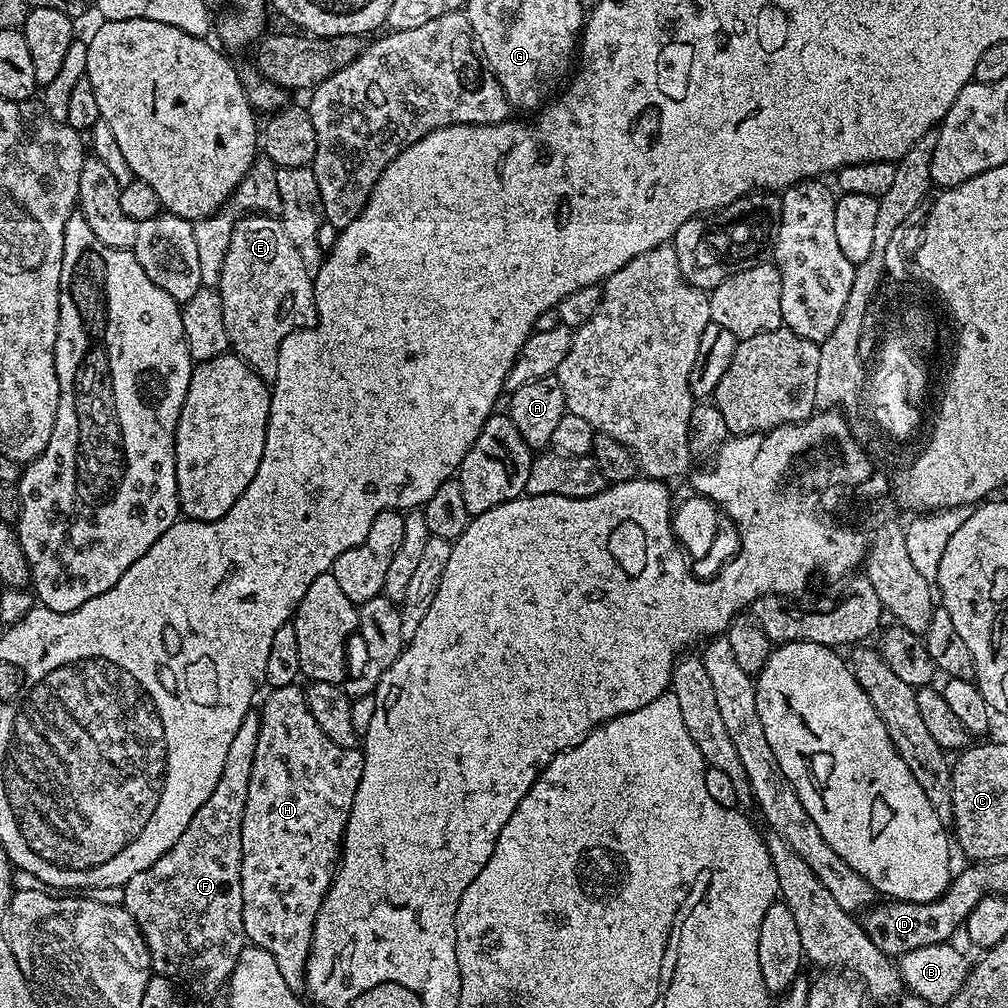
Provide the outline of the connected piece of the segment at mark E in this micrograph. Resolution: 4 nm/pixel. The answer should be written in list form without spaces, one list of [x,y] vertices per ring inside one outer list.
[[[244,214],[239,217],[240,221],[236,224],[236,229],[232,232],[232,237],[229,238],[228,244],[224,248],[224,261],[222,262],[222,270],[220,271],[220,283],[218,291],[222,298],[222,318],[226,322],[226,334],[231,351],[235,355],[242,357],[252,369],[261,376],[261,378],[270,382],[278,374],[278,350],[282,346],[282,342],[288,337],[291,332],[302,328],[309,327],[310,321],[314,316],[316,307],[316,299],[312,296],[313,277],[310,275],[310,268],[304,265],[304,256],[301,249],[294,242],[290,242],[290,238],[286,238],[286,230],[282,226],[282,222],[272,214]]]

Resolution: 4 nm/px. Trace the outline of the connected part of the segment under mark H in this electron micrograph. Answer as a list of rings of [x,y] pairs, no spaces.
[[[299,683],[273,688],[267,694],[264,705],[258,708],[258,744],[248,779],[246,806],[242,810],[242,922],[247,943],[266,950],[278,964],[278,970],[282,970],[286,986],[300,994],[306,988],[304,968],[308,965],[316,915],[342,856],[344,831],[364,769],[364,753],[359,747],[338,746],[338,742],[332,742],[322,732],[307,705],[305,689]]]

